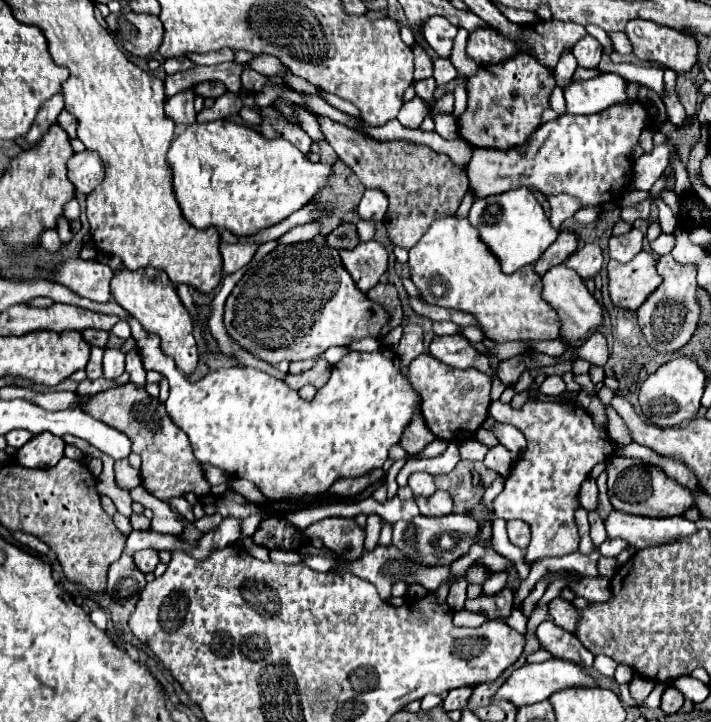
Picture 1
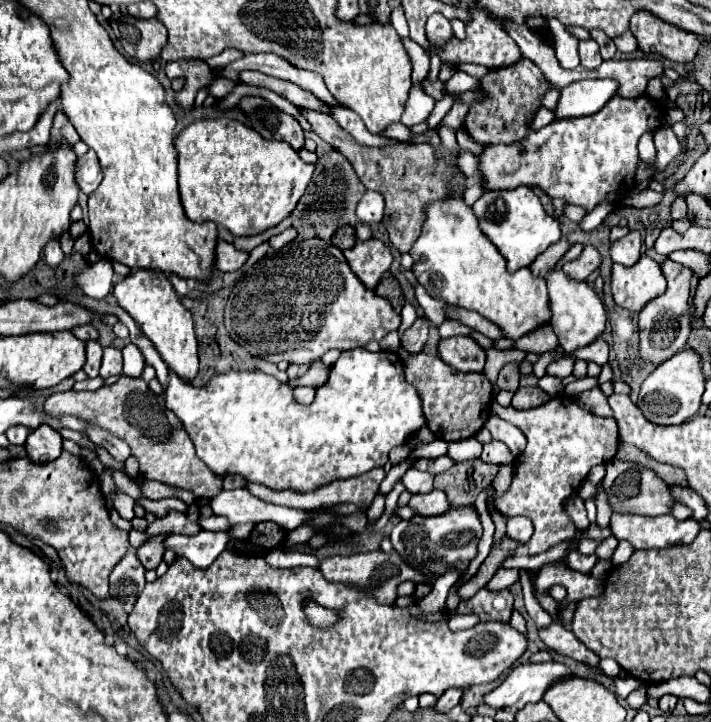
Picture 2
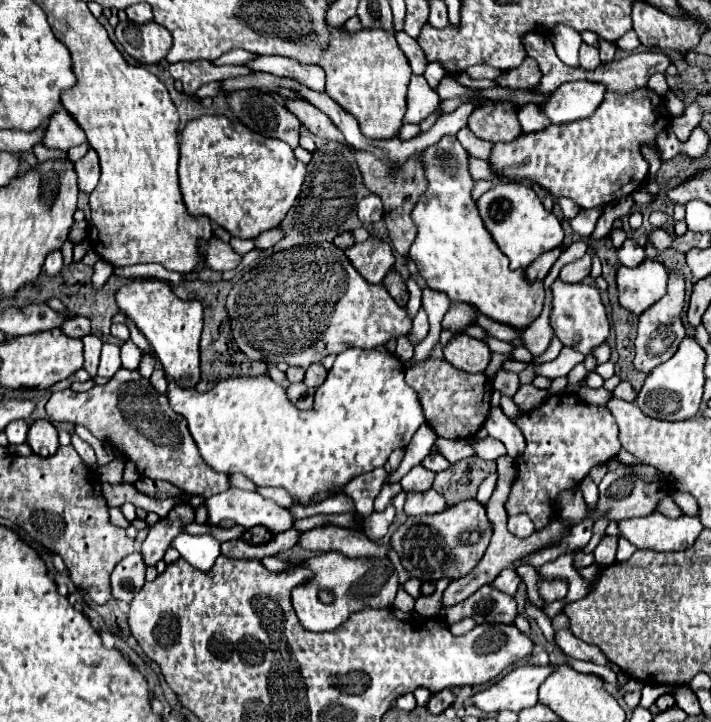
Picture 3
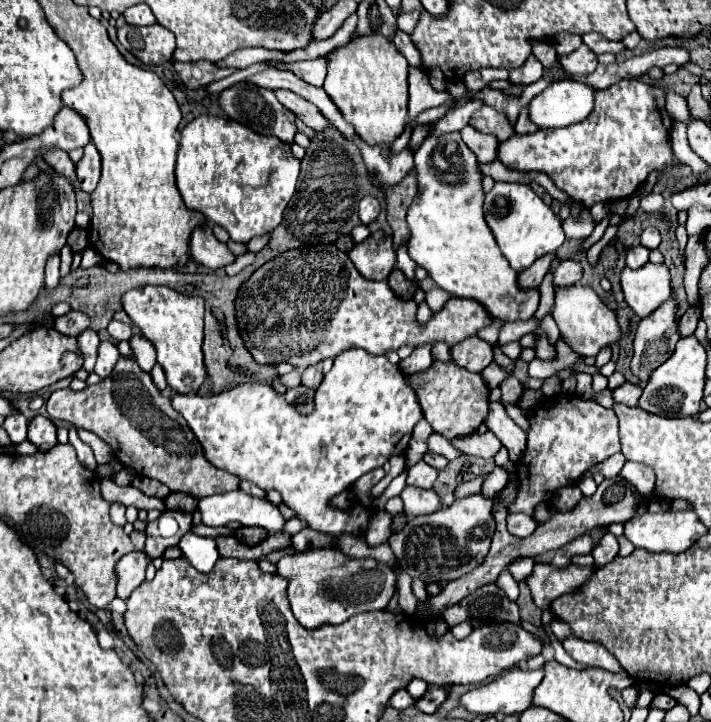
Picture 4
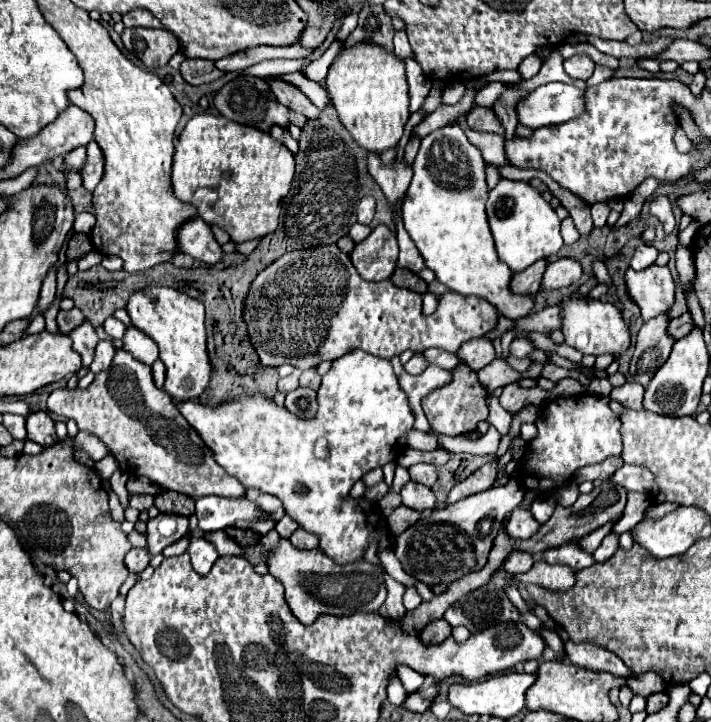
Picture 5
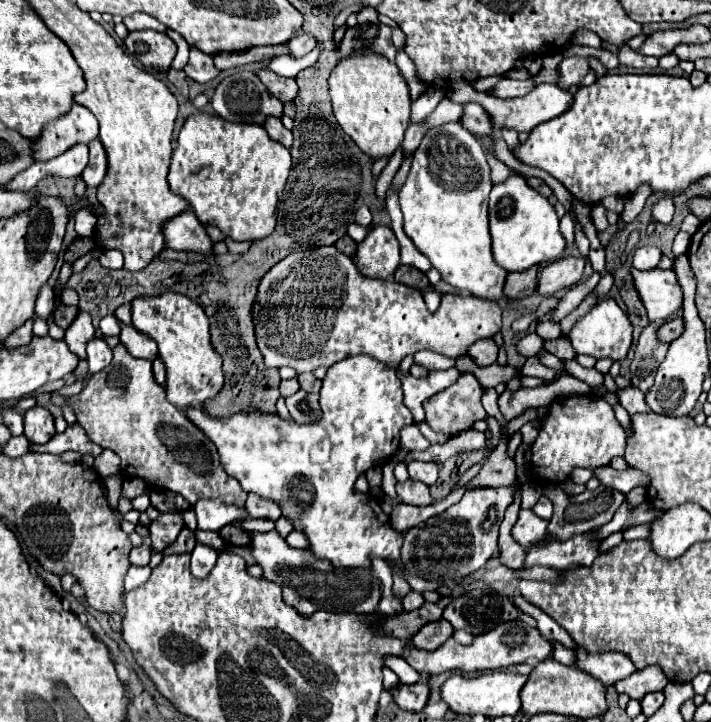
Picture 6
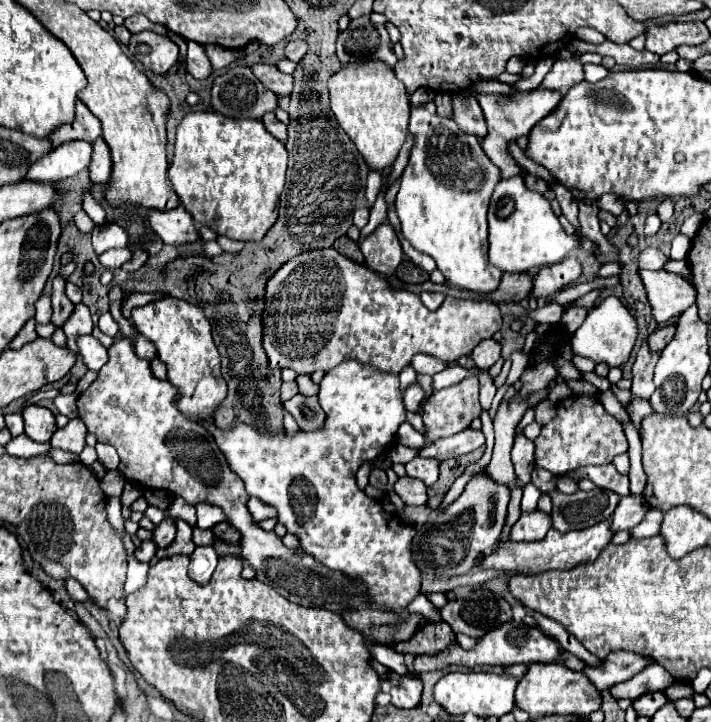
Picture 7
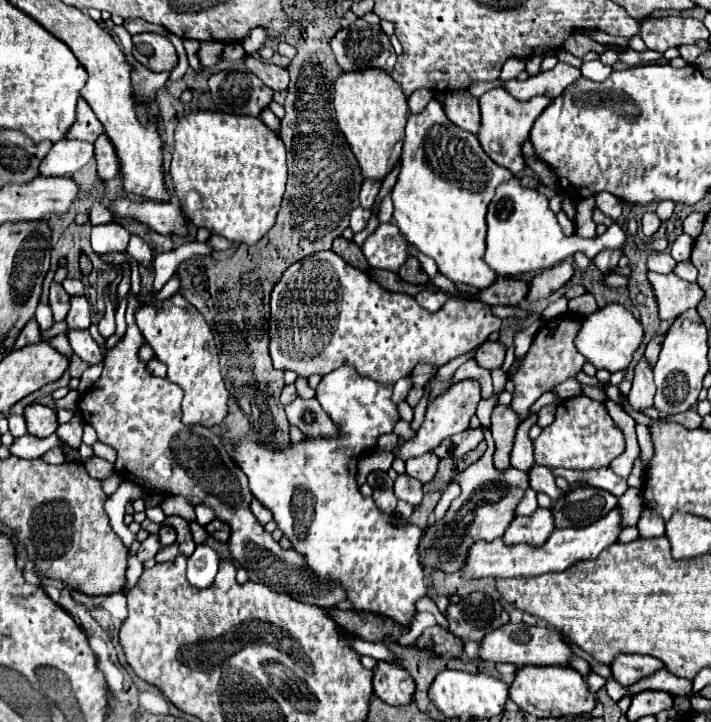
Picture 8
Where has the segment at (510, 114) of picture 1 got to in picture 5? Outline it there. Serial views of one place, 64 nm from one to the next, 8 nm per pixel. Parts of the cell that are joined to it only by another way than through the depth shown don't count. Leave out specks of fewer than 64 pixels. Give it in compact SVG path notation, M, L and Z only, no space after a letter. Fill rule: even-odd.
M532 54L532 56L524 58L524 60L522 60L522 64L518 66L522 80L530 80L532 76L536 76L536 74L540 72L540 66L542 66L542 60L540 60L536 54ZM474 108L468 114L468 126L478 132L494 132L504 136L504 128L492 108Z

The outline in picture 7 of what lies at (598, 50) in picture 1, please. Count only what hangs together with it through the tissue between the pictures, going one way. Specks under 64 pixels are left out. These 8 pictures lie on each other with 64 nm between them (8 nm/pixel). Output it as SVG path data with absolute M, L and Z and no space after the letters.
M578 58L556 60L552 70L546 74L544 82L540 84L540 88L548 88L548 90L566 94L574 84L578 84L582 80L584 80L584 68Z

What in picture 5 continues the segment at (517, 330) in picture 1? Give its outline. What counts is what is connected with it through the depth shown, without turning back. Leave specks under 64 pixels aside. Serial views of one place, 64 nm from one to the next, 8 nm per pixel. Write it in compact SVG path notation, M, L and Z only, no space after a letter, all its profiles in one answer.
M444 126L422 138L422 146L412 166L414 178L406 192L402 220L424 264L436 274L436 280L452 292L488 300L500 316L510 320L528 316L534 308L534 296L512 294L512 272L496 256L494 238L484 212L488 188L484 174L486 164L480 150L468 142L460 126Z

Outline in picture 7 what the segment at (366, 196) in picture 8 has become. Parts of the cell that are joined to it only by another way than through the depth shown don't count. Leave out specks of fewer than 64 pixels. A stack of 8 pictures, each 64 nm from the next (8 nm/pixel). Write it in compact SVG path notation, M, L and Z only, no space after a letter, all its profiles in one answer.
M370 171L366 183L366 199L370 206L375 202L382 187L382 176L378 171Z

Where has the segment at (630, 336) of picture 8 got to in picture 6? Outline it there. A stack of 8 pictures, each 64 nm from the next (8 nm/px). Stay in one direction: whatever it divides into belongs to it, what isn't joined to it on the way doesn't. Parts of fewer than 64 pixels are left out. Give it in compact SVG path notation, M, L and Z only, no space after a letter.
M606 298L594 304L592 310L584 314L580 320L576 320L576 324L568 334L568 340L578 354L588 354L588 356L594 356L596 360L612 358L620 362L626 358L632 344L632 324L620 306L612 298Z

